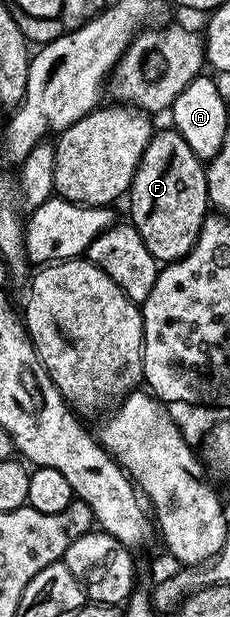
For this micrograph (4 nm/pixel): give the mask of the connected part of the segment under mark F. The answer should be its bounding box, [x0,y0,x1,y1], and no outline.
[126,129,210,265]

